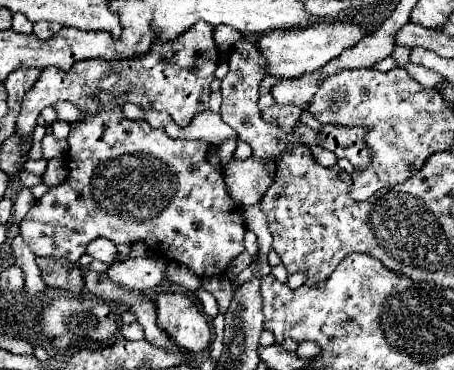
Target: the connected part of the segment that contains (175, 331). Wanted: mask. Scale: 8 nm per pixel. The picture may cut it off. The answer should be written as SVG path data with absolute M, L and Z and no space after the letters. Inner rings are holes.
M161 292L157 296L159 326L185 350L203 352L211 342L211 328L197 304L181 292Z

